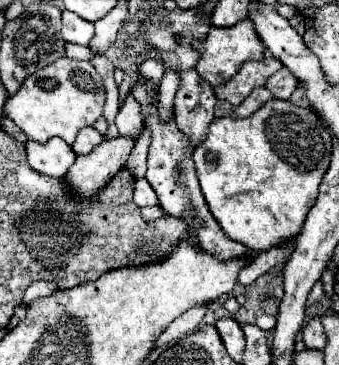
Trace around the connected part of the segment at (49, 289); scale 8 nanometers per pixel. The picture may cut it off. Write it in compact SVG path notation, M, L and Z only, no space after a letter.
M38 280L38 282L32 282L28 286L28 290L24 292L24 306L28 308L30 302L42 298L42 296L50 296L52 292L56 292L56 284L52 282L46 282L46 280Z

